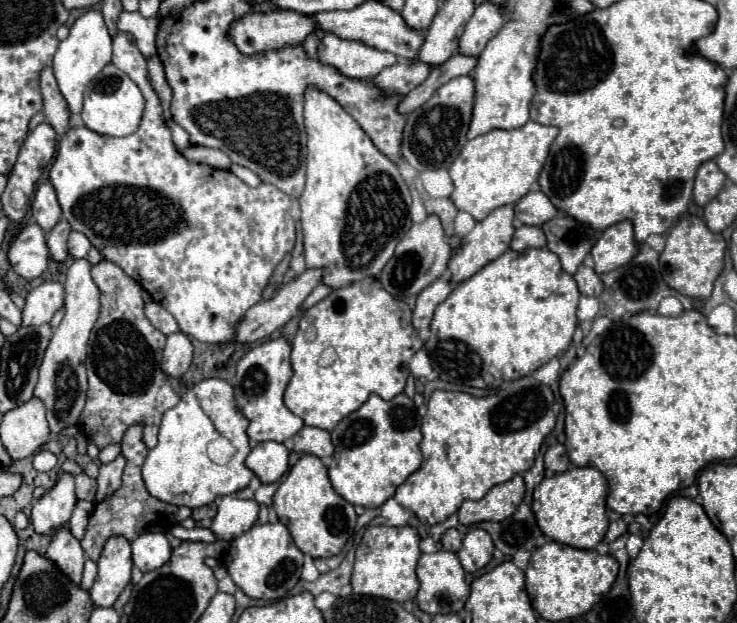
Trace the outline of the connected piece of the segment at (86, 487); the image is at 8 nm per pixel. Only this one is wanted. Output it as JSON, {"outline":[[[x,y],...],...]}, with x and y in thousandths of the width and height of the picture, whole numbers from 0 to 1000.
{"outline":[[[114,758],[103,764],[103,796],[109,803],[119,803],[125,806],[128,803],[128,793],[130,793],[130,770],[117,764]]]}

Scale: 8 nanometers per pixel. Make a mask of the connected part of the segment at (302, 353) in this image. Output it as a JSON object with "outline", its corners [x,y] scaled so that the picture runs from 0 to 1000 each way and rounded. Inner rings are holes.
{"outline":[[[494,446],[488,453],[459,462],[445,478],[418,494],[407,514],[404,533],[396,546],[399,604],[388,623],[385,648],[402,668],[407,668],[415,684],[450,690],[464,671],[483,661],[502,632],[513,632],[518,642],[532,642],[535,636],[545,632],[554,607],[554,581],[570,559],[573,546],[564,543],[564,530],[559,526],[556,491],[548,482],[521,469],[510,446]],[[442,559],[456,565],[456,578],[448,587],[434,584],[434,571]]]}

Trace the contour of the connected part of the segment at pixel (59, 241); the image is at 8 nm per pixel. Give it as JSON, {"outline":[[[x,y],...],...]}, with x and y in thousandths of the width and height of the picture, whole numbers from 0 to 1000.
{"outline":[[[84,350],[84,353],[68,369],[68,376],[65,376],[65,382],[62,382],[65,398],[68,398],[68,408],[71,408],[71,414],[73,414],[76,421],[90,417],[90,411],[92,411],[90,385],[92,385],[92,376],[95,376],[95,372],[98,372],[95,360]]]}

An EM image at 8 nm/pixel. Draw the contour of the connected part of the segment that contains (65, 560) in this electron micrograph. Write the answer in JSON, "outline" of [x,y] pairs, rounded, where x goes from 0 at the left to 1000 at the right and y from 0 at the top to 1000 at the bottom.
{"outline":[[[81,848],[76,851],[76,857],[71,860],[62,892],[76,902],[84,918],[103,937],[109,937],[111,928],[111,909],[114,909],[114,883],[109,876],[109,867],[103,867],[95,854],[95,848]]]}

